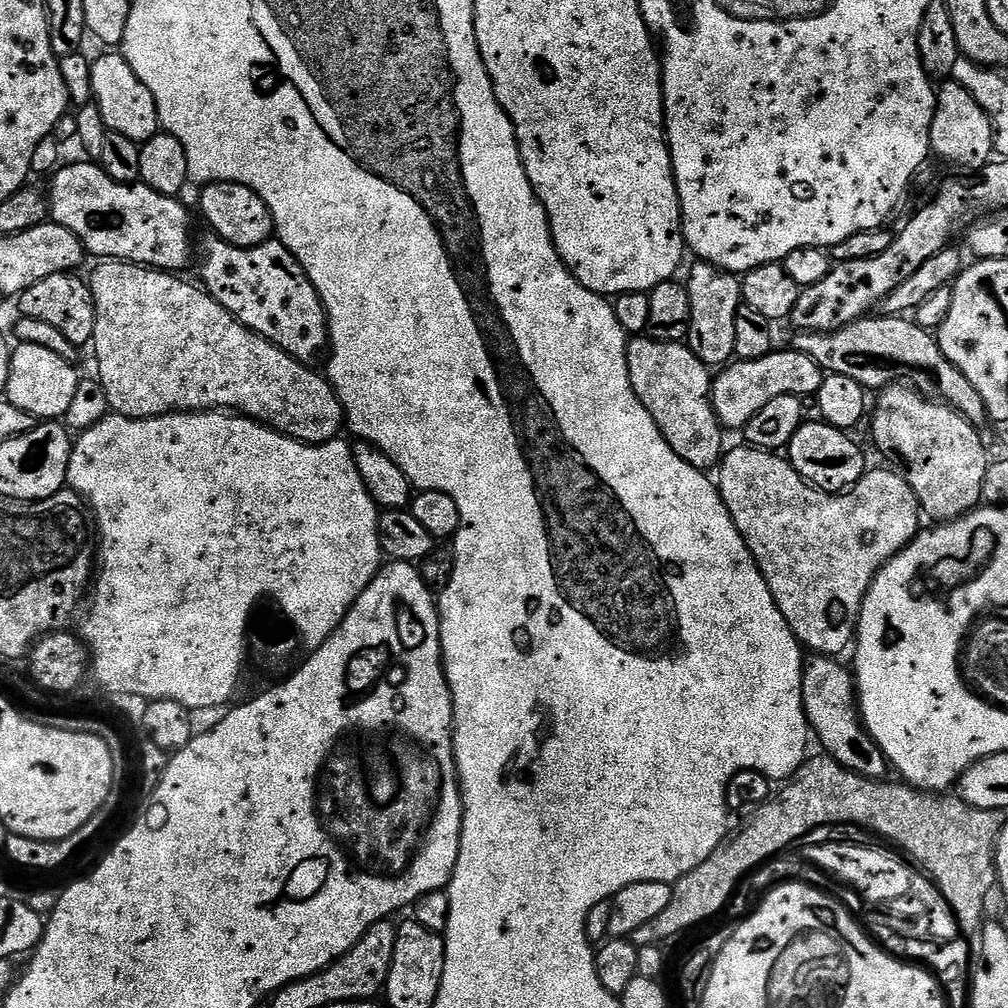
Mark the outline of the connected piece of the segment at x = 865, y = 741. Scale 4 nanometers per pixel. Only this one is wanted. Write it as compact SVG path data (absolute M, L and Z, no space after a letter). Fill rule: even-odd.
M813 655L804 665L804 714L808 718L809 729L820 739L823 751L834 757L842 766L846 766L852 772L856 772L871 780L885 781L889 776L890 768L884 756L883 750L876 745L874 738L868 729L864 727L860 719L860 710L856 699L856 682L851 671L848 672L840 665L839 659L830 656Z

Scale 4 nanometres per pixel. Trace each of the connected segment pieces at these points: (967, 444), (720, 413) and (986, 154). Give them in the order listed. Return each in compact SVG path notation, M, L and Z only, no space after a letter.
M889 386L879 393L876 409L871 409L872 440L876 448L889 460L892 466L904 463L902 475L905 482L914 490L920 503L921 513L932 522L947 522L965 516L981 503L984 494L984 479L988 473L990 455L984 440L979 436L977 425L971 424L954 408L941 404L911 386Z
M773 350L762 358L736 360L721 367L715 373L712 382L712 405L717 418L720 419L721 428L743 430L750 422L750 418L754 418L754 414L758 414L758 410L766 406L766 402L774 402L774 398L815 397L825 375L824 369L818 366L818 362L814 362L814 358L806 358L806 354L798 354L791 350L785 352Z
M955 82L939 85L936 94L936 113L930 130L931 151L960 168L982 170L993 159L993 119L966 89Z

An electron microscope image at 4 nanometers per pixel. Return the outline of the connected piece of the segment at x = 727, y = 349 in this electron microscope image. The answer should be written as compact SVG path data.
M696 262L692 273L686 279L688 297L690 298L690 318L692 325L688 331L688 349L709 366L724 366L735 357L734 350L734 318L738 318L738 310L742 303L739 275L723 272L712 264Z

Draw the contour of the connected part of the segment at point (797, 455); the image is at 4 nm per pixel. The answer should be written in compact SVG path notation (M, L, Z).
M823 422L815 423L801 424L794 438L790 438L786 459L793 470L813 488L819 488L821 492L843 494L864 477L864 452L848 437L851 435L845 429L835 428Z

